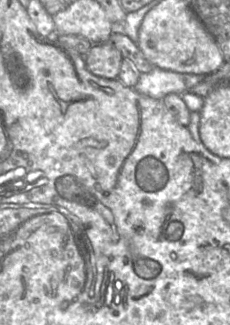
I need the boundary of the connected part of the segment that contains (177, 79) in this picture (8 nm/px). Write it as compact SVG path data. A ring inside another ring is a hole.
M153 67L148 73L140 74L133 87L135 91L153 99L162 100L170 93L182 95L204 80L206 75L179 73Z

